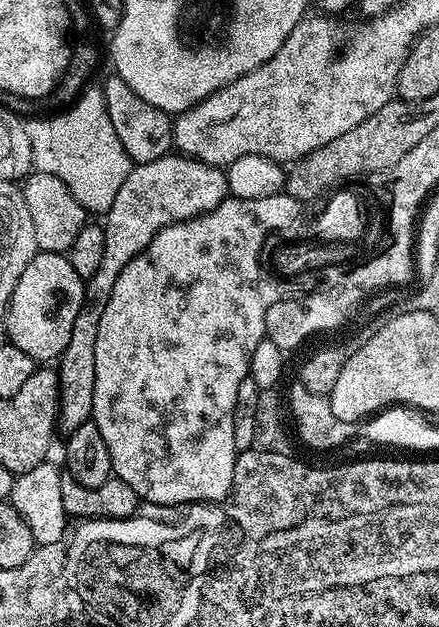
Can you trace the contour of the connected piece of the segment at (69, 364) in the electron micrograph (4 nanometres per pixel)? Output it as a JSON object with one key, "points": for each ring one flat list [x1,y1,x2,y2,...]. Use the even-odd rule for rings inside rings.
{"points":[[171,152,160,160,137,163,131,169,128,180,120,184,120,192,116,192,112,208,104,215,104,256,100,269,96,271,96,276,85,279,86,295,80,312,76,312,68,348,64,348,61,358,56,362,59,380,57,425,63,431,80,428,80,424,91,421,94,413,92,396,96,396,96,332,120,272,124,272,127,264,137,254,144,252,148,244,152,244,156,232,168,228,174,222,187,222,189,218,207,214,227,197,226,170,223,167,197,162,195,158,177,152]]}

